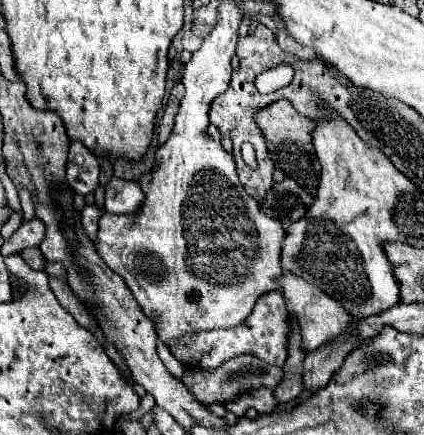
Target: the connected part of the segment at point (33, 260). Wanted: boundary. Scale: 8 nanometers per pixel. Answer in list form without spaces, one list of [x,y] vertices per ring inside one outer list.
[[[24,249],[22,253],[20,253],[22,257],[24,257],[24,261],[32,267],[32,269],[36,269],[36,271],[40,271],[40,269],[44,269],[44,257],[42,257],[42,253],[40,253],[40,249]]]

